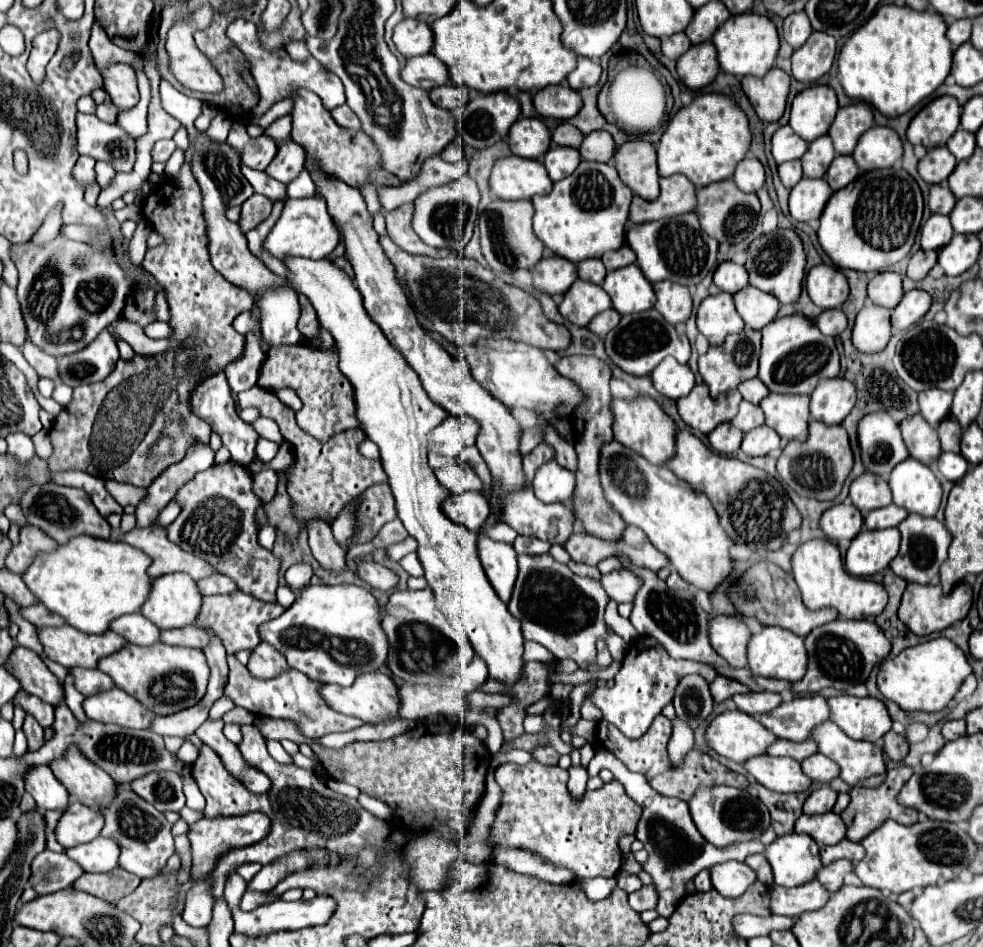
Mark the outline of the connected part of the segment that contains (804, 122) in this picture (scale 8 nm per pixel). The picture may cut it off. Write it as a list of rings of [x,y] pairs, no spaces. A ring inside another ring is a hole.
[[[810,86],[792,100],[790,126],[802,140],[814,142],[828,134],[836,110],[838,102],[830,86]]]

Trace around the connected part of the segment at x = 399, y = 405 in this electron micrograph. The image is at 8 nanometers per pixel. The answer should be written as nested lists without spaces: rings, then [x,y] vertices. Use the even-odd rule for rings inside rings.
[[[288,260],[286,266],[290,272],[286,280],[296,280],[296,292],[308,296],[320,324],[338,344],[340,370],[354,386],[356,416],[362,422],[364,434],[380,448],[380,460],[396,498],[398,518],[418,542],[418,558],[426,570],[424,578],[428,586],[438,598],[438,604],[448,604],[452,614],[460,614],[476,654],[488,664],[490,676],[504,684],[514,684],[524,666],[520,622],[508,614],[506,604],[488,582],[476,556],[476,534],[444,516],[440,502],[448,494],[436,484],[436,476],[428,468],[428,432],[448,412],[440,412],[428,398],[418,374],[364,312],[358,288],[340,268],[328,260]]]

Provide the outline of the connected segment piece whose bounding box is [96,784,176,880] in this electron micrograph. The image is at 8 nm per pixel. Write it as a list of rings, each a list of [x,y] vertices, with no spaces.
[[[116,784],[116,796],[110,800],[108,806],[96,808],[104,818],[104,828],[100,836],[112,838],[120,846],[120,860],[118,864],[144,878],[156,876],[160,872],[168,858],[174,854],[174,838],[172,838],[172,824],[164,818],[160,810],[156,810],[152,804],[148,804],[144,798],[140,798],[128,784]]]

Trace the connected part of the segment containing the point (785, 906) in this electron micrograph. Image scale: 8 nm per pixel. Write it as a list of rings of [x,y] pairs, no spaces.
[[[810,880],[796,888],[772,886],[770,892],[770,912],[784,916],[800,916],[800,912],[810,912],[822,908],[828,902],[830,892],[820,888],[816,880]]]

